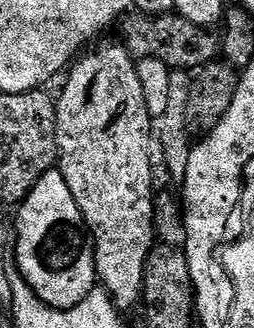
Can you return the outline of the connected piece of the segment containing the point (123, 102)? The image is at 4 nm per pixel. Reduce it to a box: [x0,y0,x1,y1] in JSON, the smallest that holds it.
[57,44,156,311]

